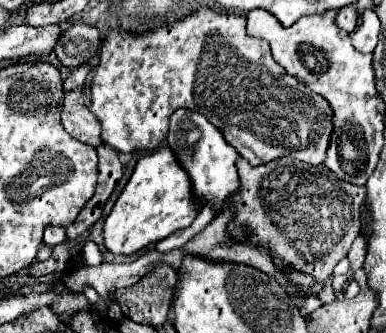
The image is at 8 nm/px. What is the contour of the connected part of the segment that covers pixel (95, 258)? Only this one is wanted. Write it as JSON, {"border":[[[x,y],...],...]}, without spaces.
{"border":[[[86,242],[82,249],[82,259],[85,265],[102,264],[102,254],[95,242]]]}

